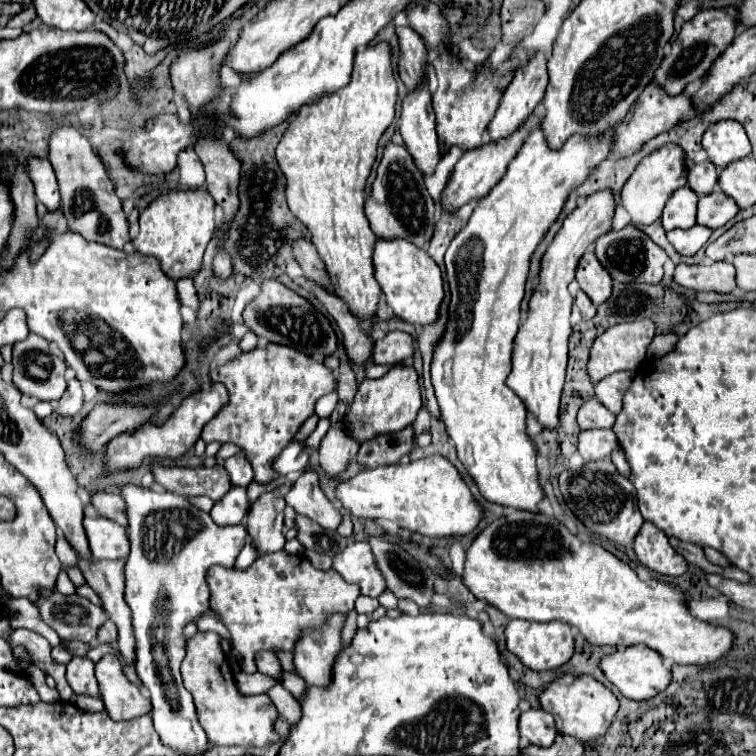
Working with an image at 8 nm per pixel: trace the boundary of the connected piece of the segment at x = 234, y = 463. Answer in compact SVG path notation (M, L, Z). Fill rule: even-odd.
M236 454L236 456L228 458L224 462L224 468L228 470L234 486L248 486L252 482L254 472L252 472L252 466L248 464L248 460L244 458L244 454Z

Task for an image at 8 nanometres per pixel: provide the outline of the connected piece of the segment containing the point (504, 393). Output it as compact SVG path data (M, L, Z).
M542 128L532 130L516 158L508 164L504 178L478 202L468 224L456 234L446 250L446 276L452 292L450 320L444 338L434 350L430 370L432 384L436 388L442 422L446 424L446 430L456 444L458 460L478 484L482 496L502 506L538 512L538 502L542 498L536 470L536 450L530 444L524 424L526 406L506 384L508 372L512 370L512 340L520 326L520 302L524 298L530 258L558 218L568 194L576 190L588 178L588 174L608 158L612 146L612 130L598 136L570 136L558 150L548 146Z

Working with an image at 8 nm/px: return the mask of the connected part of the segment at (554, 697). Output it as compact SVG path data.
M566 674L564 678L552 682L548 690L540 694L540 702L542 702L542 708L556 718L558 732L574 736L582 742L600 738L608 730L610 722L618 712L618 698L602 682L594 680L594 676L588 676L588 674L582 674L582 676Z

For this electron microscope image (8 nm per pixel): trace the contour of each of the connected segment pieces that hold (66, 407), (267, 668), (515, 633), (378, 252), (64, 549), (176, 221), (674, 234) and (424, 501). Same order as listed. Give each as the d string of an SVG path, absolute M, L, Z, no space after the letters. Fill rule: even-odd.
M72 376L72 378L68 378L68 390L56 404L56 412L62 416L72 416L82 408L82 400L84 400L84 396L82 396L80 382Z
M270 650L256 652L256 666L258 666L258 672L268 674L268 676L274 676L280 682L280 670L282 668L280 668L278 658Z
M512 620L506 626L506 648L520 658L520 662L532 670L552 670L566 664L574 654L574 638L570 626L564 622L536 624L528 620Z
M378 240L374 248L374 270L394 316L420 326L436 324L444 300L444 282L438 264L422 248L416 248L408 240Z
M60 536L58 542L56 542L56 554L58 554L58 558L60 558L64 568L78 566L78 554L72 550L72 546L66 542L64 536Z
M172 190L158 196L140 212L140 232L132 240L138 254L154 256L164 274L170 278L184 278L198 272L202 254L216 230L216 202L202 190Z
M700 224L688 228L688 230L670 230L666 236L670 244L682 254L682 256L694 256L710 238L712 230L704 228Z
M426 456L408 464L364 470L352 480L340 482L336 496L352 516L394 524L396 528L432 538L466 536L484 518L484 508L470 494L454 464L444 456Z

